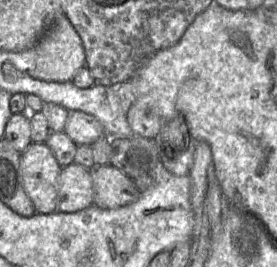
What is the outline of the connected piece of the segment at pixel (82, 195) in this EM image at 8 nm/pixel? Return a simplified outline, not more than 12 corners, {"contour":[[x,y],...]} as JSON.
{"contour":[[62,167],[58,212],[93,205],[91,170]]}

